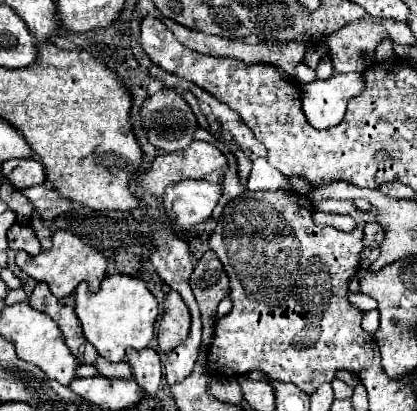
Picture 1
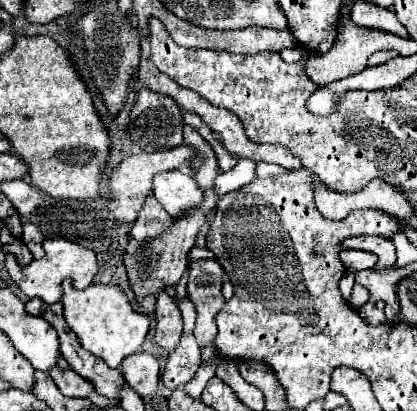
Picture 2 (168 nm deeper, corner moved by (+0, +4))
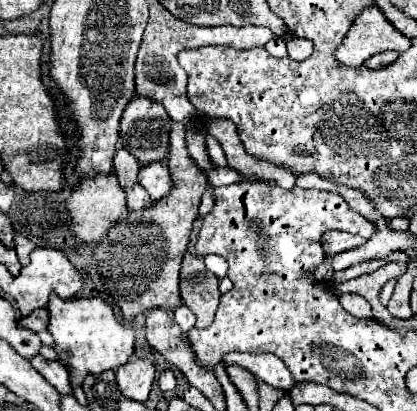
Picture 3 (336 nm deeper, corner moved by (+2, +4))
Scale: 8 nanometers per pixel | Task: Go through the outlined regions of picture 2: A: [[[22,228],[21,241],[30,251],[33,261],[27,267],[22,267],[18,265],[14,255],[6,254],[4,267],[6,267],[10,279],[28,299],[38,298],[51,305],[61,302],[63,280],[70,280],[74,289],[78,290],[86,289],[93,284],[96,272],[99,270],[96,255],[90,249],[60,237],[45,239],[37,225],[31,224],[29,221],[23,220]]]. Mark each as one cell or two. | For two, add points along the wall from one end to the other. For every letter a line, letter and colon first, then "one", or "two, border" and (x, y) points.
A: two, border (45, 239), (41, 244), (44, 253), (40, 258), (33, 260)

